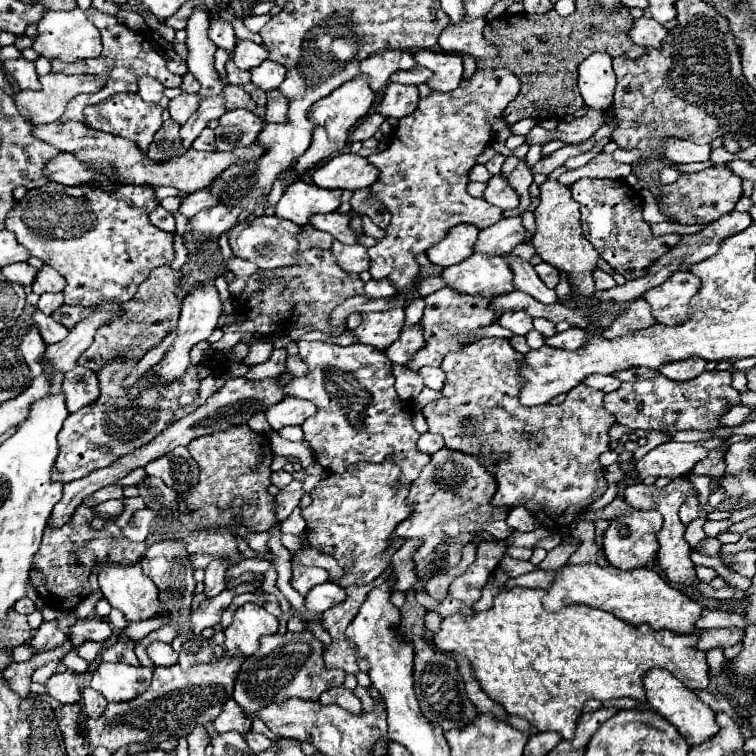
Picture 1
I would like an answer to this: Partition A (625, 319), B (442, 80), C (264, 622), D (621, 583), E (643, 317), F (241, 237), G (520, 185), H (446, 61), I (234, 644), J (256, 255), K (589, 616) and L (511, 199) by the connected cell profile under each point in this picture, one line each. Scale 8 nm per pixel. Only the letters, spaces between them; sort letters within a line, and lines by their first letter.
A E
B H
C I
D
F J
G
K
L

